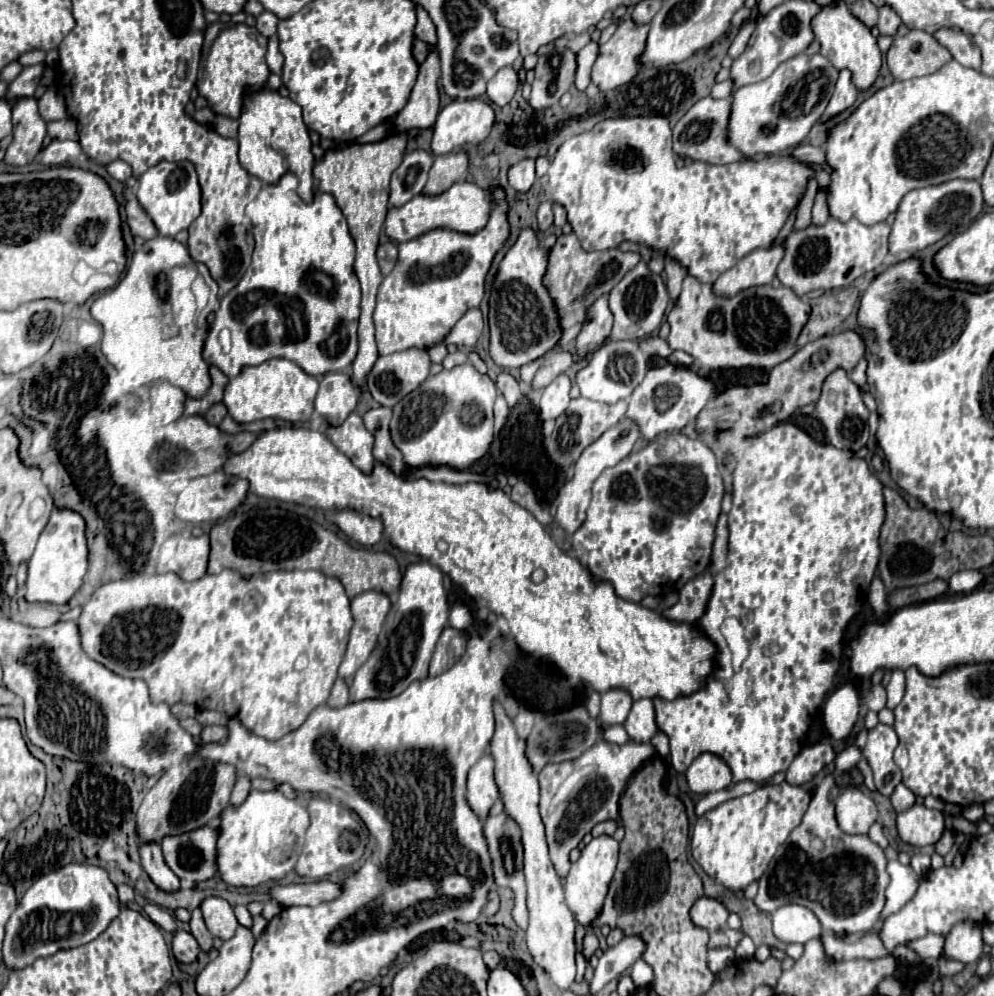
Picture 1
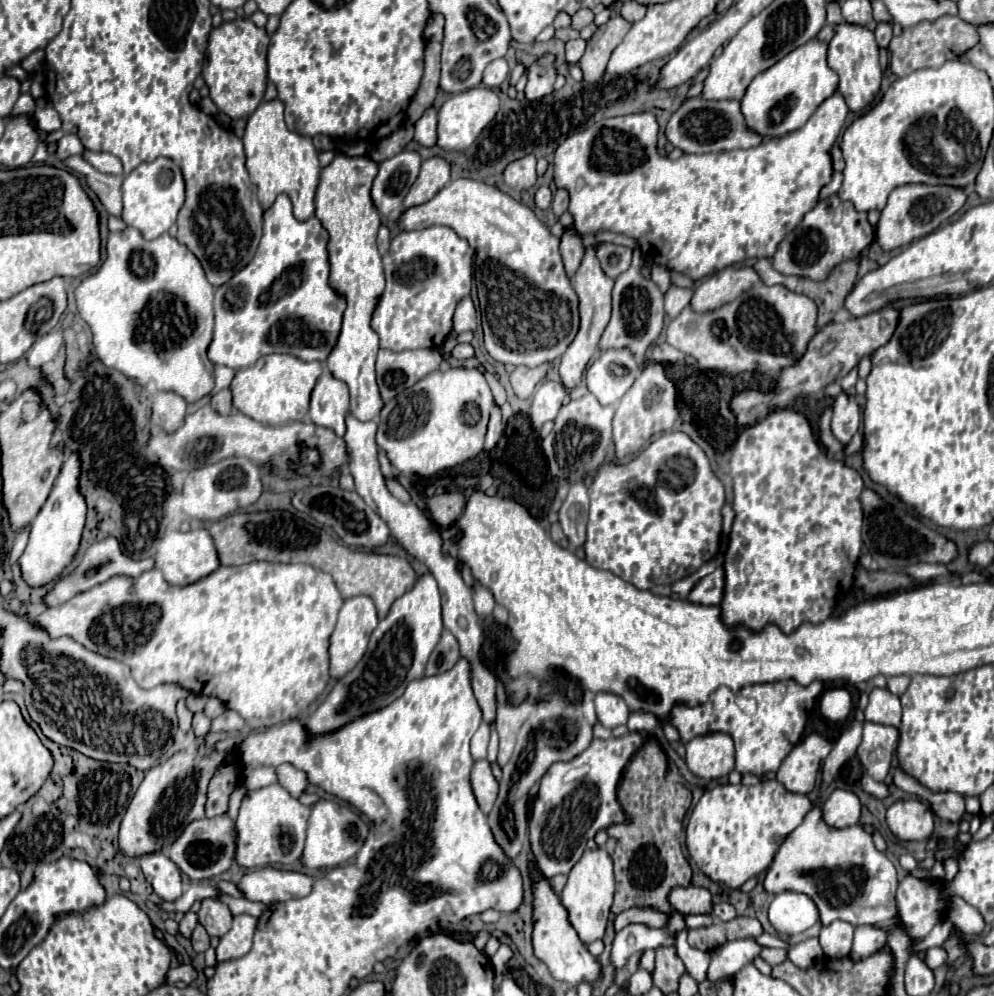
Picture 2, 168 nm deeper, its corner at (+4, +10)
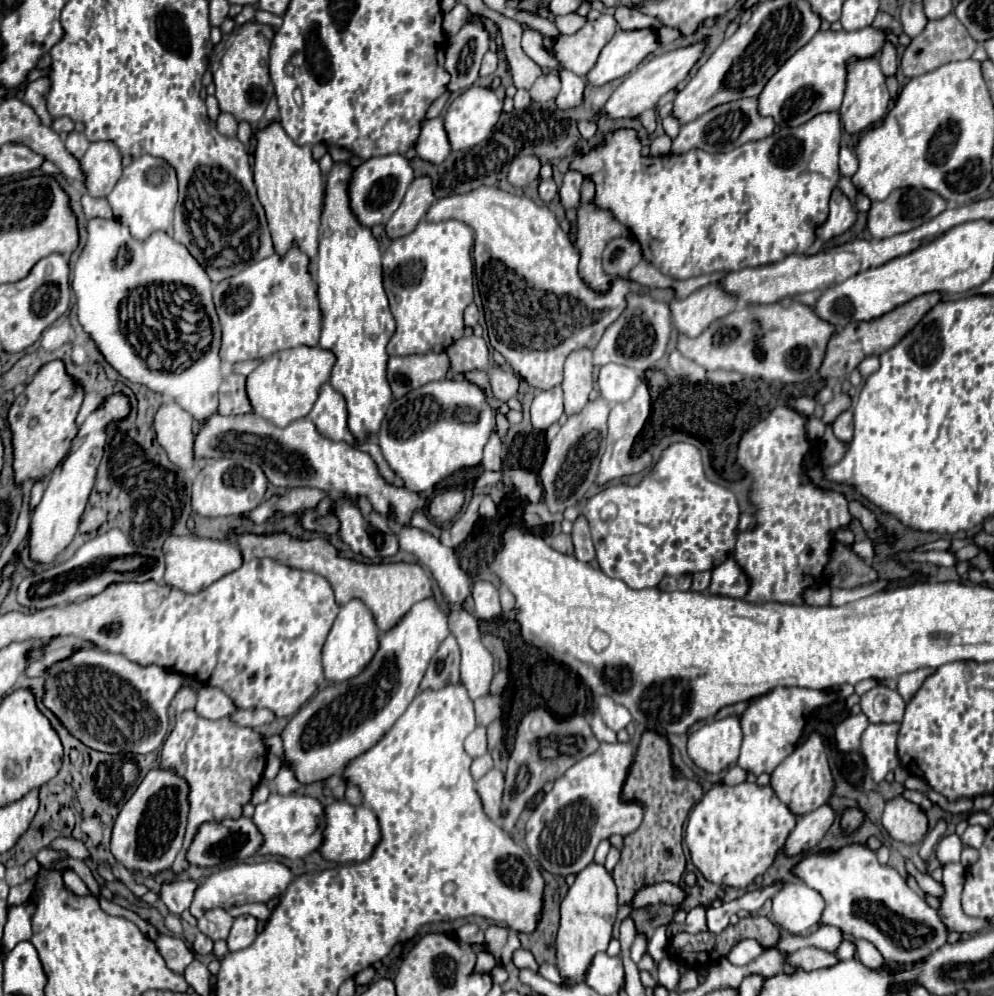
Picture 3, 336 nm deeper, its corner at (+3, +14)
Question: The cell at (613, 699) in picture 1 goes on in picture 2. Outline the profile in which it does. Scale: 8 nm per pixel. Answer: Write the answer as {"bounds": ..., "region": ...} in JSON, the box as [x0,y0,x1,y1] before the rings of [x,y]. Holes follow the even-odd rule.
{"bounds":[596,692,628,728],"region":[[[598,692],[596,694],[596,714],[598,722],[606,728],[616,728],[620,724],[626,724],[628,720],[628,706],[620,696],[608,694],[608,692]]]}

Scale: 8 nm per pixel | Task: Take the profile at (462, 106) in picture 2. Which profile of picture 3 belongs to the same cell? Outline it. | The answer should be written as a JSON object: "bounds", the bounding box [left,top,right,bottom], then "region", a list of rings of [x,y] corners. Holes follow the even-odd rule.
{"bounds":[445,86,503,150],"region":[[[471,86],[467,90],[463,90],[445,110],[445,132],[449,136],[449,144],[451,150],[465,150],[471,148],[475,144],[479,144],[483,138],[489,136],[489,132],[493,130],[495,122],[499,120],[503,102],[497,98],[495,92],[491,92],[489,88],[481,88],[481,86]]]}

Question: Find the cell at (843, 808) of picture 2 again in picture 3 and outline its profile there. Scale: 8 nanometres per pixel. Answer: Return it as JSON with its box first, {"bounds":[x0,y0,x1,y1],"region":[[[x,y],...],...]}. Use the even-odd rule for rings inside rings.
{"bounds":[785,804,837,856],"region":[[[823,804],[813,812],[799,816],[795,830],[789,834],[789,840],[785,842],[787,854],[795,856],[813,850],[819,844],[819,840],[827,834],[827,830],[833,826],[837,816],[837,810],[829,804]]]}

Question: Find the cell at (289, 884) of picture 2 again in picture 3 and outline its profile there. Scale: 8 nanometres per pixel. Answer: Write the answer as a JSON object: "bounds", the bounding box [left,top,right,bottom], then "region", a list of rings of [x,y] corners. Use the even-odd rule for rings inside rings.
{"bounds":[191,862,293,920],"region":[[[259,862],[259,864],[237,864],[233,868],[225,868],[219,870],[215,874],[211,874],[209,878],[205,878],[193,898],[191,904],[191,914],[199,920],[201,914],[205,914],[211,908],[225,908],[229,910],[231,906],[241,906],[247,902],[269,902],[277,896],[281,896],[287,886],[293,880],[293,872],[281,864],[281,862]]]}

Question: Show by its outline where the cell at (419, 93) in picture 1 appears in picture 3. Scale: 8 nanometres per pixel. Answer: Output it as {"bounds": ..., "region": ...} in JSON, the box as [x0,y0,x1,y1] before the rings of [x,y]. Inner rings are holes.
{"bounds":[415,118,451,164],"region":[[[431,118],[421,124],[421,134],[415,142],[415,150],[417,150],[417,156],[433,164],[441,164],[445,160],[451,146],[441,118]]]}

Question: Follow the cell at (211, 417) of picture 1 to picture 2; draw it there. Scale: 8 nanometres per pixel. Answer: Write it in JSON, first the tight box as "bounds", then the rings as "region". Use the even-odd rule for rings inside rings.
{"bounds":[210,388,238,414],"region":[[[224,388],[224,390],[220,390],[218,394],[214,394],[212,398],[210,398],[210,406],[216,410],[216,412],[220,412],[220,414],[236,414],[238,410],[234,408],[234,404],[232,404],[232,390],[230,388]]]}

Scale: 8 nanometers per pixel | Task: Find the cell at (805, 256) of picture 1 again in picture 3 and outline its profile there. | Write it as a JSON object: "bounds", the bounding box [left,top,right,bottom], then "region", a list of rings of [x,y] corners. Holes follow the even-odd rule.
{"bounds":[815,188,857,242],"region":[[[835,188],[829,202],[829,216],[823,224],[819,224],[819,228],[815,228],[815,238],[829,242],[831,238],[845,234],[855,222],[857,222],[857,212],[853,210],[851,200],[841,190]]]}

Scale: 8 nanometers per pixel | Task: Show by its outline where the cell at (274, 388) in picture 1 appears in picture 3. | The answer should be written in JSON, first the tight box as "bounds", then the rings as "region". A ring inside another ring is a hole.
{"bounds":[247,348,335,426],"region":[[[291,348],[279,350],[267,356],[249,376],[247,376],[247,396],[251,408],[257,416],[269,420],[275,426],[287,426],[309,414],[313,408],[321,384],[329,382],[335,356],[323,348]]]}

